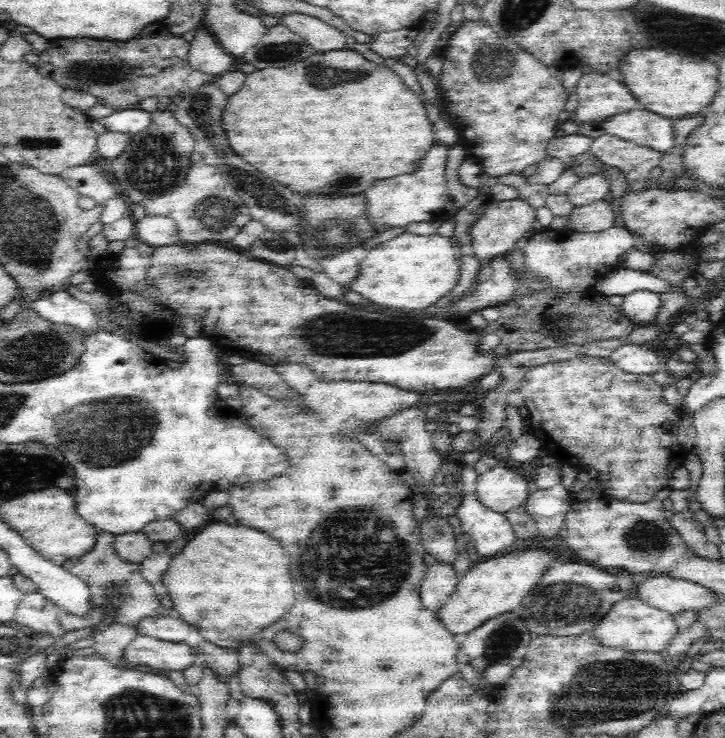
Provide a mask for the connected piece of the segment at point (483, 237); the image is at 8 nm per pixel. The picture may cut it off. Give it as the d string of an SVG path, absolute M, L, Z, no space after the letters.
M492 198L484 214L469 228L471 249L481 263L490 262L494 257L502 257L512 247L522 245L524 234L534 228L535 208L522 199L500 200Z

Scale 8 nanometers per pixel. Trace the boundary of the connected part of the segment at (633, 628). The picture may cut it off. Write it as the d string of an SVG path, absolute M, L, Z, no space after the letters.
M629 596L616 602L608 614L590 631L593 639L602 646L636 653L662 653L679 631L673 615Z

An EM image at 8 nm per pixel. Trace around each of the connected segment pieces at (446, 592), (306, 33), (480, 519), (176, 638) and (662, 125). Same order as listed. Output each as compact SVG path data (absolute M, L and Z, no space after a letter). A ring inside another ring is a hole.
M438 560L428 565L419 586L424 608L437 613L451 598L458 582L454 565Z
M294 12L280 14L276 17L281 20L279 24L288 27L294 33L302 35L302 38L312 45L312 49L316 53L349 48L346 44L345 33L318 18Z
M462 465L460 471L460 480L464 484L462 504L458 507L457 516L461 522L461 530L470 538L472 538L473 548L476 549L482 558L488 556L499 556L501 553L509 552L518 545L515 532L512 525L506 520L506 516L502 513L494 512L486 508L476 496L475 482L478 474L470 465Z
M166 614L143 618L136 626L139 634L164 641L184 642L190 634L190 624L181 618L174 619Z
M644 108L616 114L602 122L602 126L606 134L661 153L670 150L675 141L671 120Z

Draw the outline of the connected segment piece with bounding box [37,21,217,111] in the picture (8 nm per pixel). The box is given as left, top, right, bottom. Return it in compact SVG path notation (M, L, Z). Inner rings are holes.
M166 22L149 24L132 40L116 42L116 40L96 40L96 38L56 38L48 42L48 48L38 55L37 69L46 78L51 78L65 89L79 90L96 97L100 104L120 110L132 110L145 98L169 96L179 99L195 88L217 80L216 76L194 70L189 63L188 53L191 43L182 36L170 32Z

